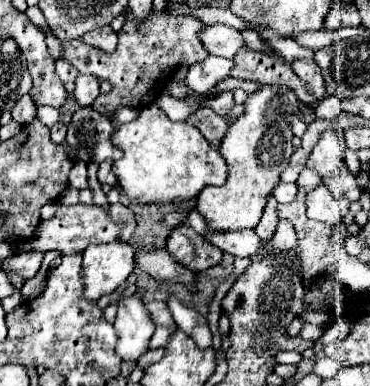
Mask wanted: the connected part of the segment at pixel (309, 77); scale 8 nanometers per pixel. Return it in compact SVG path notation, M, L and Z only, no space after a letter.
M294 59L294 61L292 61L292 67L294 67L296 75L310 85L312 93L314 93L318 99L320 99L322 95L326 95L326 85L324 85L322 71L320 71L320 67L316 65L314 59Z

